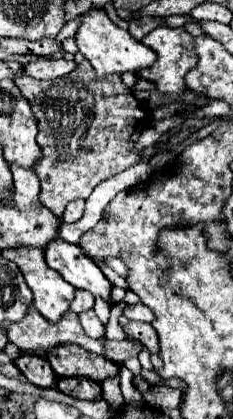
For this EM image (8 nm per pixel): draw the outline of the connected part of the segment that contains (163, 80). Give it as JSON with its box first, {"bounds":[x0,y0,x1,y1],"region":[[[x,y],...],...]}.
{"bounds":[137,25,197,95],"region":[[[159,25],[149,35],[143,37],[143,43],[157,53],[157,59],[149,67],[149,73],[137,73],[137,77],[155,83],[157,91],[167,93],[167,95],[181,95],[181,93],[185,93],[187,91],[185,73],[191,71],[197,65],[197,53],[195,53],[195,41],[193,41],[193,37],[185,29],[181,29],[181,27]]]}

